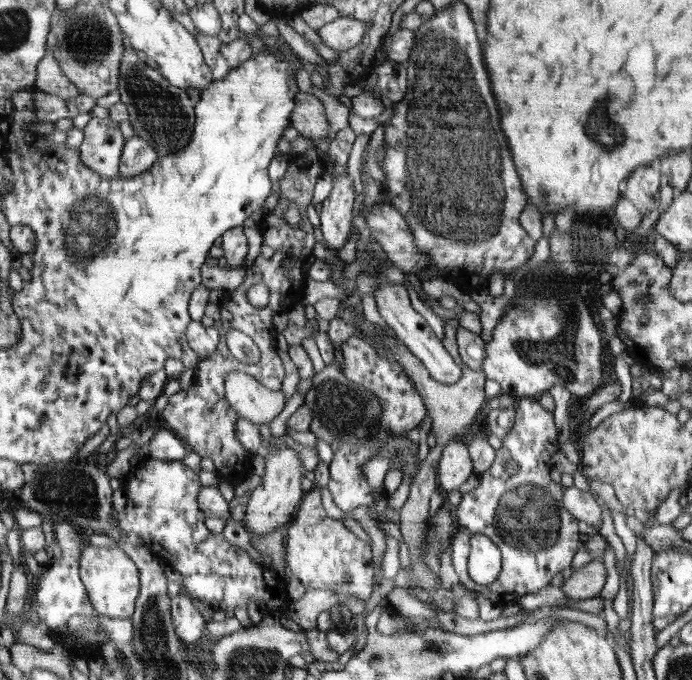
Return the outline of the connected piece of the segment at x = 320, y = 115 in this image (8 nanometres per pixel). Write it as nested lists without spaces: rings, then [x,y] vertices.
[[[299,89],[295,103],[297,106],[291,117],[291,124],[300,135],[316,142],[328,138],[330,124],[320,99]]]

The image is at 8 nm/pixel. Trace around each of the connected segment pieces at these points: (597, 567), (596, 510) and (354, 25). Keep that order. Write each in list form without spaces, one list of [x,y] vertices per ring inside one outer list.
[[[592,560],[589,563],[577,568],[569,578],[563,580],[561,589],[569,598],[584,600],[600,596],[600,591],[606,584],[606,567],[602,561]]]
[[[574,485],[565,487],[562,503],[574,519],[586,523],[588,528],[594,528],[594,531],[599,532],[602,525],[602,512],[596,498],[590,491],[583,492]]]
[[[340,17],[318,30],[318,35],[326,46],[337,51],[345,51],[355,46],[362,40],[368,31],[368,26],[358,20]]]

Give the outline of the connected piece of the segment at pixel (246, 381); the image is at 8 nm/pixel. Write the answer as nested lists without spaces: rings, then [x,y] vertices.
[[[246,372],[230,373],[225,384],[226,396],[233,410],[256,426],[270,425],[288,402],[283,390],[263,392]]]

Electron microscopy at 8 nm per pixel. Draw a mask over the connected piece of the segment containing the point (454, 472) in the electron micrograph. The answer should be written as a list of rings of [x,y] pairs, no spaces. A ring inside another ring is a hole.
[[[448,442],[438,461],[438,486],[446,491],[460,488],[472,474],[472,461],[462,442]]]

